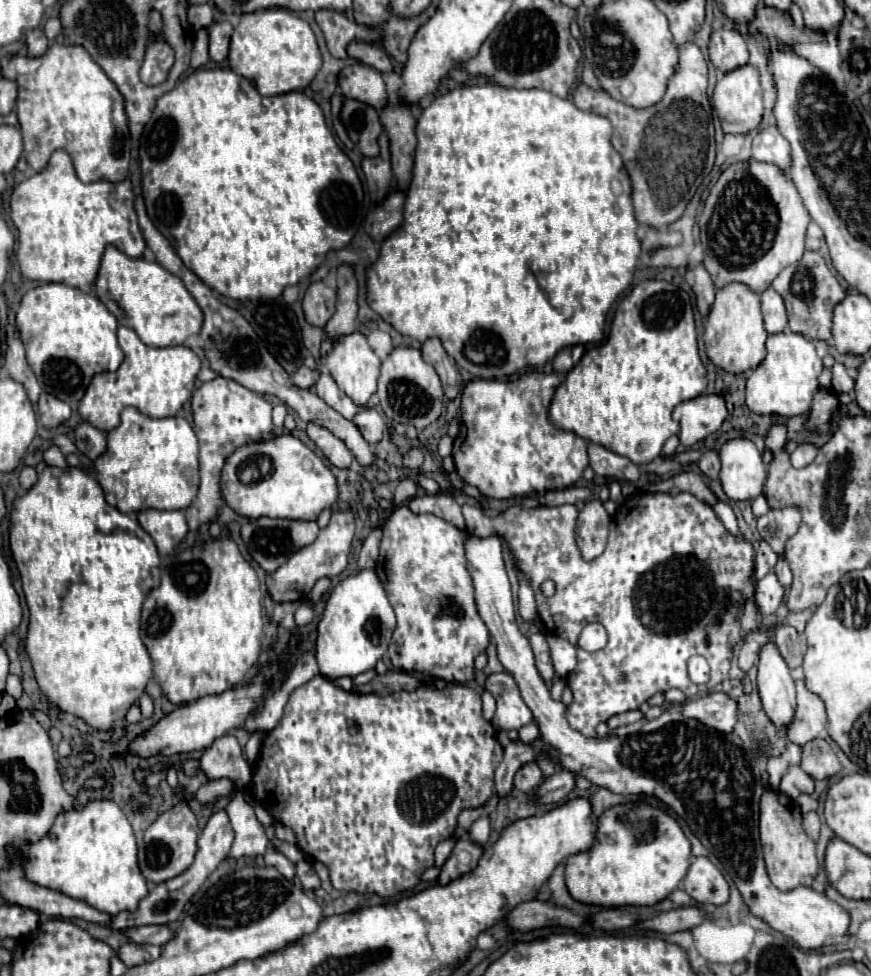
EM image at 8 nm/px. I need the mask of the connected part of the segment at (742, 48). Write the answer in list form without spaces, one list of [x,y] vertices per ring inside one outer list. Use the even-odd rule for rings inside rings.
[[[715,31],[709,43],[709,59],[719,73],[735,71],[749,63],[747,43],[737,31]]]

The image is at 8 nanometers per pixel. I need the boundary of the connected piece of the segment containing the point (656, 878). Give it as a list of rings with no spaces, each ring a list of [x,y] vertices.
[[[645,799],[627,801],[603,811],[597,819],[596,834],[591,849],[571,855],[565,863],[567,889],[575,901],[583,904],[655,905],[679,887],[691,865],[691,843],[677,819]]]

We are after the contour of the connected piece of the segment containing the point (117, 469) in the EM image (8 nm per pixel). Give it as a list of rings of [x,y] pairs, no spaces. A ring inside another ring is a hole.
[[[127,407],[121,413],[121,425],[107,433],[107,451],[93,461],[93,471],[99,481],[107,503],[121,513],[137,513],[141,509],[165,509],[181,511],[187,509],[199,491],[199,455],[197,455],[197,437],[193,427],[183,417],[165,417],[153,419],[143,415],[135,407]],[[185,469],[191,469],[191,475],[183,475]]]

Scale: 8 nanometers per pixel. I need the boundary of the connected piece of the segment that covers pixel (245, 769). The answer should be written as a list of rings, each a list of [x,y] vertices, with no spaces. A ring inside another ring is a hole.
[[[233,735],[217,737],[201,755],[201,769],[209,779],[231,779],[237,789],[247,787],[251,779],[251,765],[243,759],[241,747]]]

